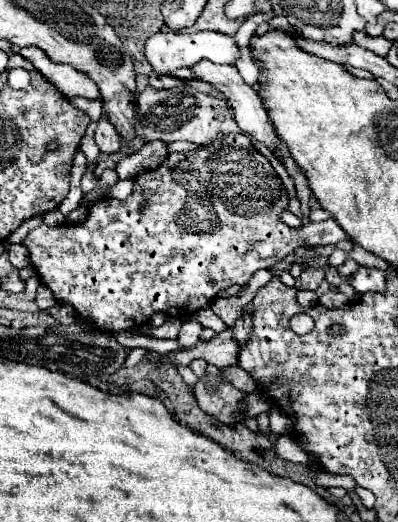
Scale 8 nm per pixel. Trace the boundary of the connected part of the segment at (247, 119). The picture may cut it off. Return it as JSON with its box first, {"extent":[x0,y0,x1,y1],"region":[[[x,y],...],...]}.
{"extent":[190,59,280,159],"region":[[[204,59],[204,61],[198,61],[196,65],[192,65],[192,67],[190,67],[190,71],[194,73],[194,77],[196,77],[196,79],[206,81],[206,83],[214,85],[216,89],[220,89],[220,91],[226,95],[228,103],[230,103],[230,105],[236,109],[234,119],[236,119],[238,127],[240,127],[240,129],[242,129],[246,135],[250,135],[250,137],[252,137],[256,143],[260,143],[260,145],[268,147],[268,149],[272,151],[272,155],[280,159],[278,137],[276,137],[276,133],[274,133],[274,129],[272,129],[272,123],[270,123],[268,115],[264,113],[262,99],[258,97],[258,93],[256,93],[256,91],[254,91],[250,85],[246,85],[246,83],[244,83],[244,79],[240,77],[240,73],[238,73],[238,69],[236,69],[234,65],[218,65],[218,63],[212,63],[212,61]]]}

